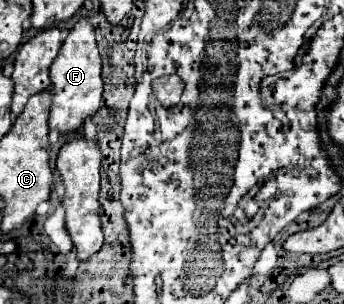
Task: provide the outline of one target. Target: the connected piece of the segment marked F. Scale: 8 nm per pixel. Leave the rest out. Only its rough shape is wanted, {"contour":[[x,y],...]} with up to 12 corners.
{"contour":[[80,17],[50,65],[50,129],[78,131],[102,101],[94,27]]}

